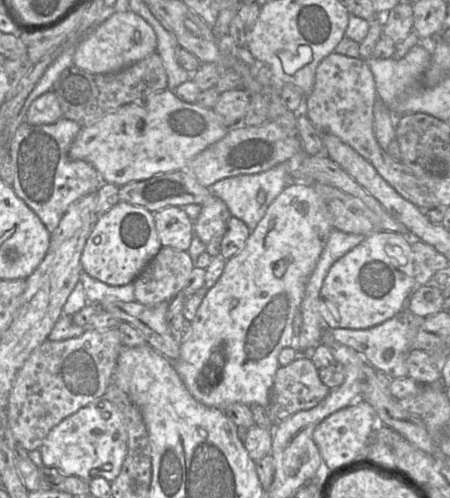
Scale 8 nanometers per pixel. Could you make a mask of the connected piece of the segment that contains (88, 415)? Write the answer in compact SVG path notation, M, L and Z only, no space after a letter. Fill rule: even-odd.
M97 399L53 427L39 448L44 467L56 469L66 476L77 476L86 482L102 477L109 482L120 473L127 454L128 433L118 407L107 399Z

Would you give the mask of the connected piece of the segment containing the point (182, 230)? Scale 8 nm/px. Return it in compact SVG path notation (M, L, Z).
M177 206L165 207L153 213L162 246L186 251L194 237L193 220Z

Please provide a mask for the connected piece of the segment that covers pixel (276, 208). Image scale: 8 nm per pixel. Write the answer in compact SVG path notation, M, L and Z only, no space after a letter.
M289 182L269 205L263 218L255 229L252 230L245 247L238 254L227 259L221 276L214 286L209 289L198 307L194 319L191 321L191 336L180 344L180 355L178 359L173 361L174 368L192 397L207 407L223 409L225 406L235 402L244 403L249 406L254 404L264 407L269 406L274 377L280 367L278 356L283 348L293 347L293 343L295 342L293 331L294 317L300 311L307 282L323 251L329 234L334 229L326 202L318 194L313 183L315 182Z

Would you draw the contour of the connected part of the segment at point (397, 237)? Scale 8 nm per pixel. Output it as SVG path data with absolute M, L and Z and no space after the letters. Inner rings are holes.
M376 231L368 236L356 247L351 249L343 257L337 260L329 269L319 293L319 311L325 321L327 329L345 328L345 329L366 329L377 326L384 321L392 318L402 310L407 309L407 304L411 294L417 289L418 284L414 277L414 260L411 250L411 241L407 236L395 232Z

